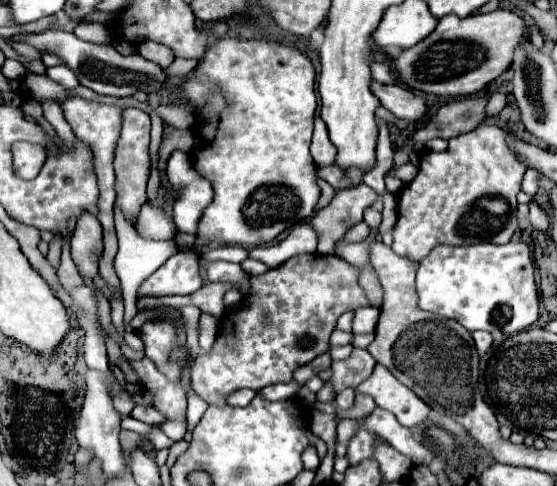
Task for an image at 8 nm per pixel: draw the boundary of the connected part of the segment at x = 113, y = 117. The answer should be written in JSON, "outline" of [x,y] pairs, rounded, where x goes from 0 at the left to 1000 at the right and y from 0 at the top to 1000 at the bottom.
{"outline":[[[142,198],[120,202],[110,214],[117,247],[127,255],[135,280],[153,292],[153,300],[163,305],[167,317],[167,346],[174,358],[174,383],[178,383],[178,412],[174,412],[174,449],[185,465],[185,500],[187,516],[181,537],[178,539],[178,562],[192,580],[203,601],[219,601],[214,572],[203,549],[203,535],[212,514],[212,494],[205,469],[203,455],[203,420],[206,420],[206,350],[203,350],[203,313],[206,313],[206,292],[214,284],[214,259],[217,259],[217,230],[221,222],[214,218],[192,218],[192,214],[178,214],[178,210],[163,210]]]}

